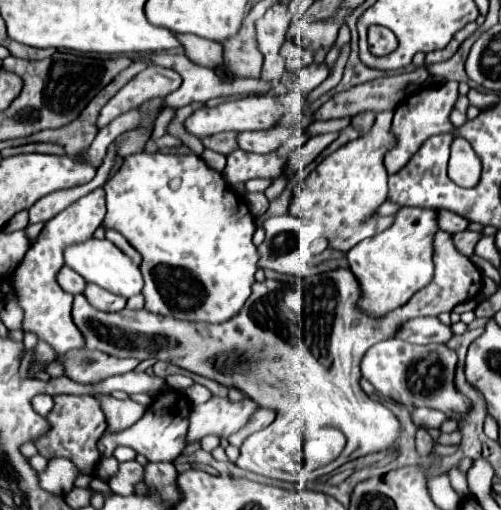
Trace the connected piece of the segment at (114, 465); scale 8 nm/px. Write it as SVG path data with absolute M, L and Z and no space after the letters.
M108 457L108 459L102 459L102 461L98 463L98 467L96 467L94 473L96 473L98 477L110 481L110 479L118 473L118 465L120 465L120 461L118 461L116 457Z

